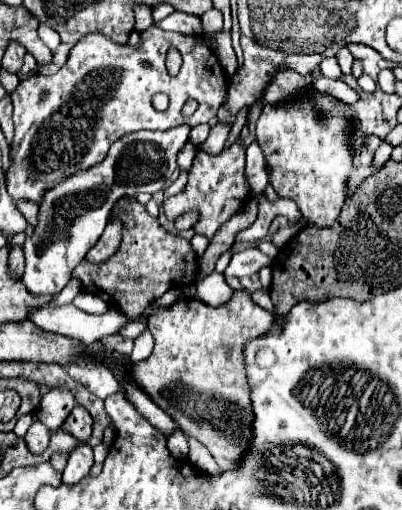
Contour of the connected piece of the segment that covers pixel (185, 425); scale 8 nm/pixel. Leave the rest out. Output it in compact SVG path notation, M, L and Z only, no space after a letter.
M241 289L225 305L211 307L199 299L179 299L171 307L159 307L151 317L155 339L153 353L139 363L129 359L125 371L141 391L145 391L185 435L201 441L225 469L233 469L251 443L249 385L241 367L243 343L267 333L275 315L259 307L247 289Z

